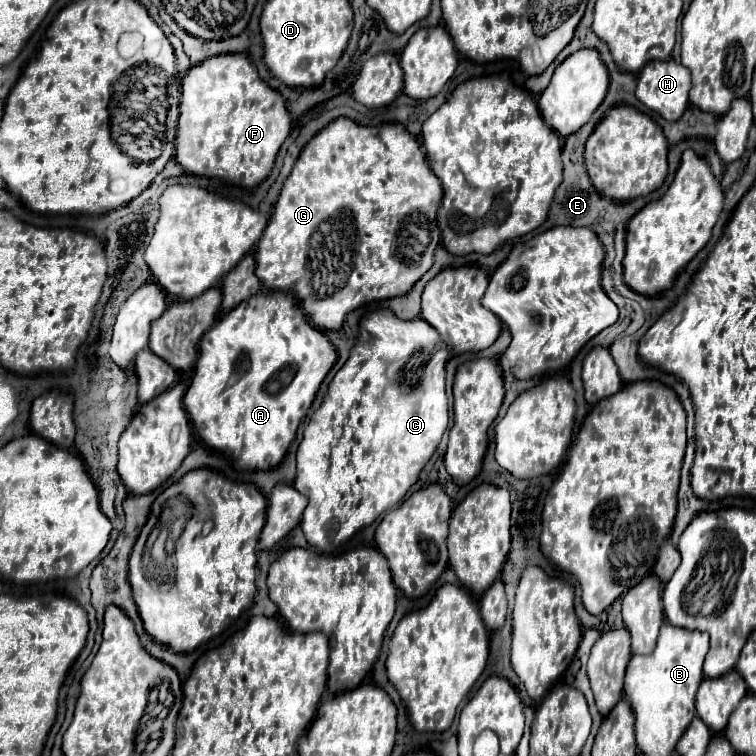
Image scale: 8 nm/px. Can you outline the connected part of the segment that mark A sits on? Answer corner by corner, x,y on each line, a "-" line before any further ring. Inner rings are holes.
288,292
256,294
224,314
200,340
200,354
192,382
184,394
184,406
198,436
214,450
232,458
236,470
272,470
296,438
298,424
314,402
314,396
336,362
330,340
310,326
304,312

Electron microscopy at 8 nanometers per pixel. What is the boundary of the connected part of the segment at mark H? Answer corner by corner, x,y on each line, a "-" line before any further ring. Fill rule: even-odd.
654,60
638,76
636,98
658,112
664,120
676,122
688,108
690,70
674,60

